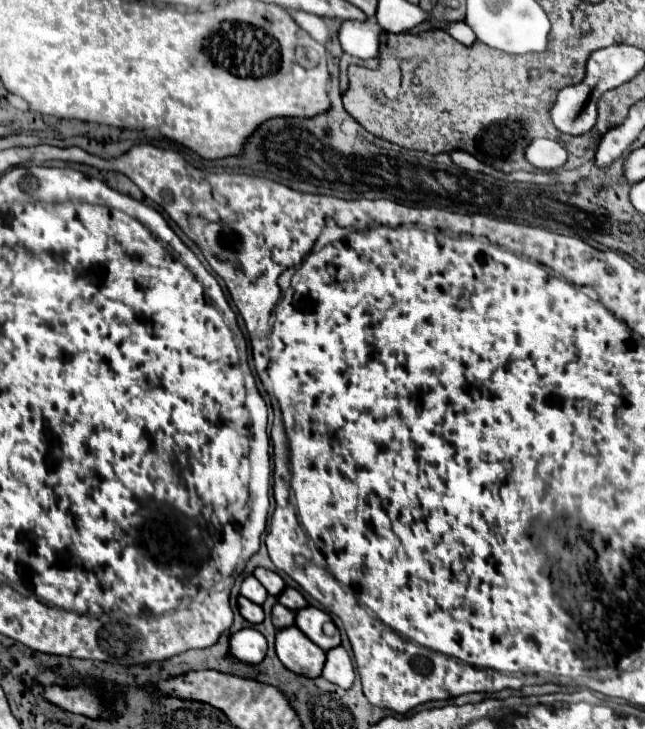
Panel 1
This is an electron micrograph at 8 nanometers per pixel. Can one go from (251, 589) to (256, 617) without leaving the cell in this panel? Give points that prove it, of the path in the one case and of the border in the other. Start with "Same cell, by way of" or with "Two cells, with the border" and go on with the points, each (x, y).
Two cells, with the border (241, 596), (246, 597), (246, 599), (249, 599), (250, 601), (252, 601), (252, 603), (256, 603), (256, 605), (262, 606)

